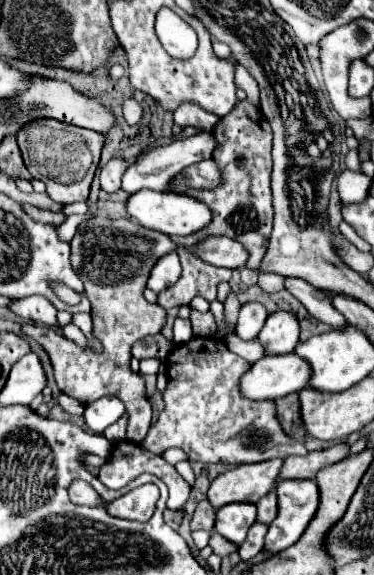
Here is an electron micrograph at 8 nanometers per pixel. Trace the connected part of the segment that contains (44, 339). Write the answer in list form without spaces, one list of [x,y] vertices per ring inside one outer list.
[[[95,216],[81,224],[71,240],[71,264],[85,284],[85,292],[91,302],[93,334],[101,340],[103,352],[95,354],[91,348],[83,350],[55,332],[55,328],[35,326],[31,322],[23,324],[23,332],[47,350],[57,386],[63,394],[83,404],[91,404],[103,396],[117,396],[125,404],[129,412],[127,440],[135,444],[139,444],[149,430],[151,404],[145,396],[143,376],[129,370],[131,346],[141,338],[159,333],[166,324],[166,310],[145,300],[143,288],[151,266],[155,266],[153,262],[171,250],[175,250],[175,244],[167,234],[143,228],[125,218],[111,220],[107,216]]]

